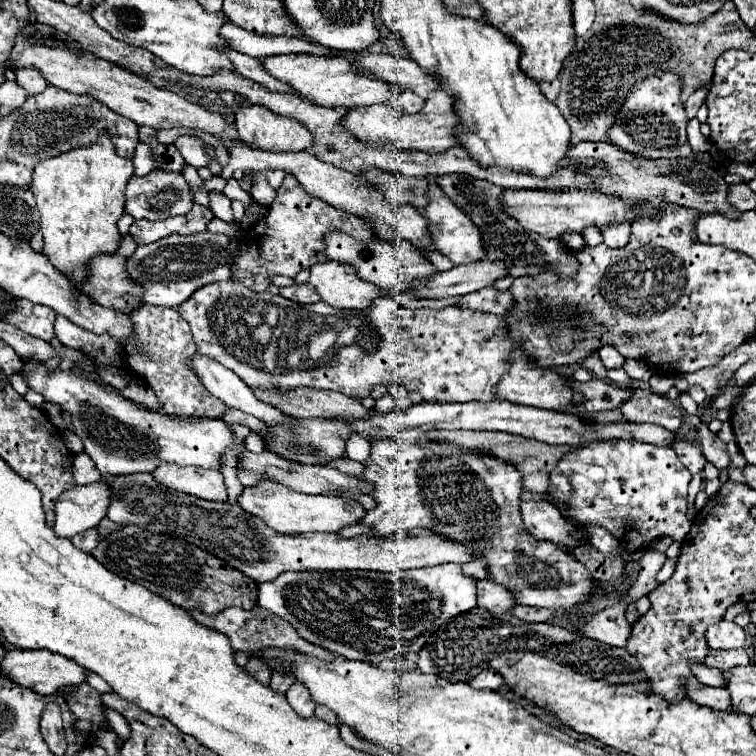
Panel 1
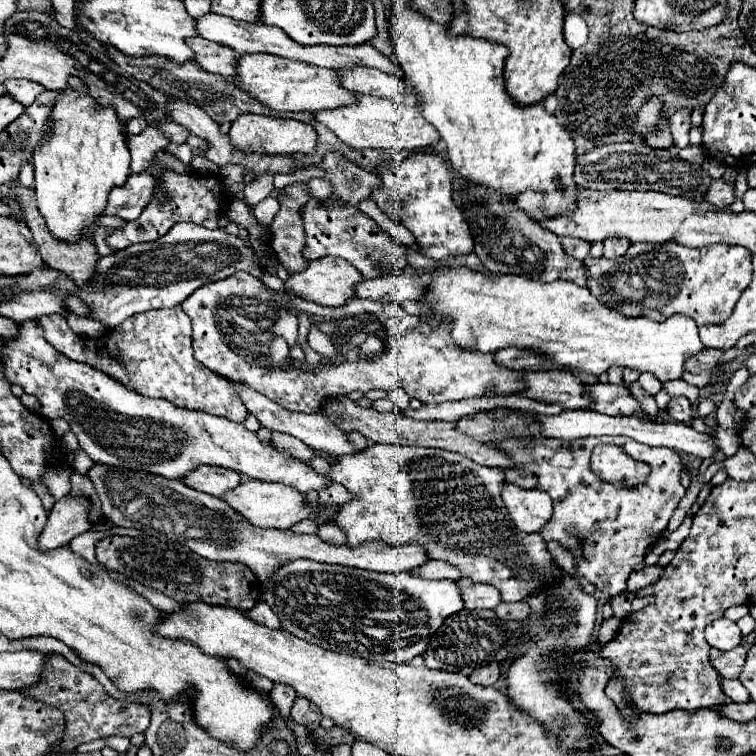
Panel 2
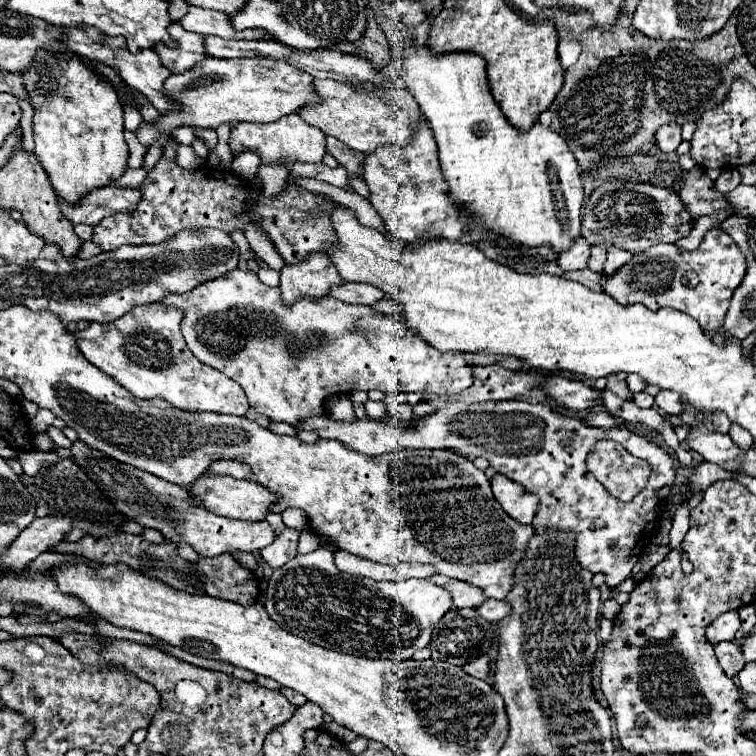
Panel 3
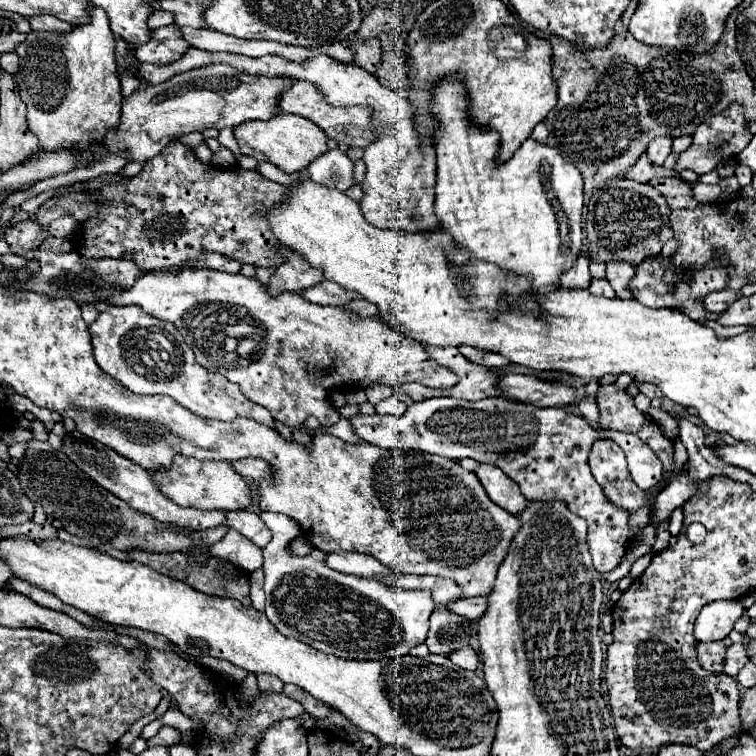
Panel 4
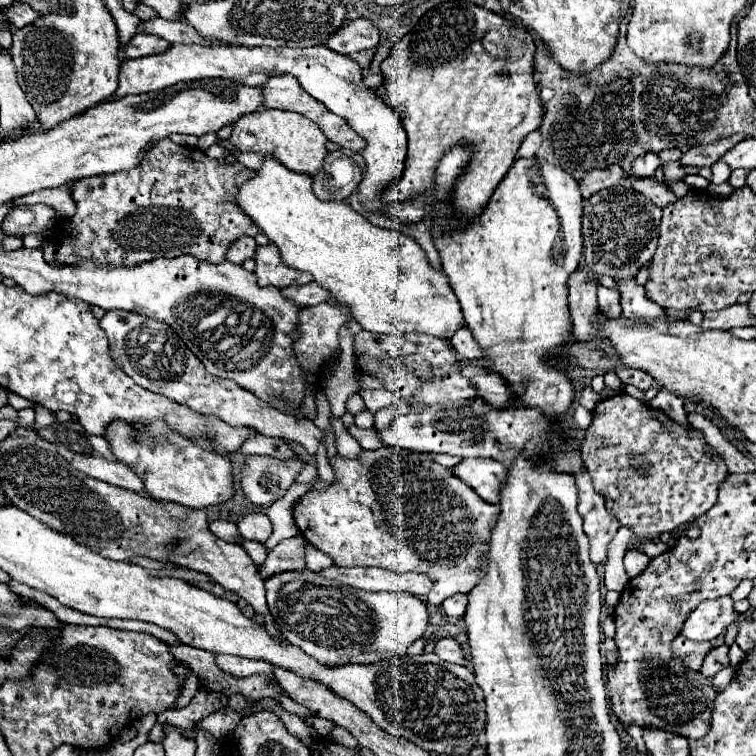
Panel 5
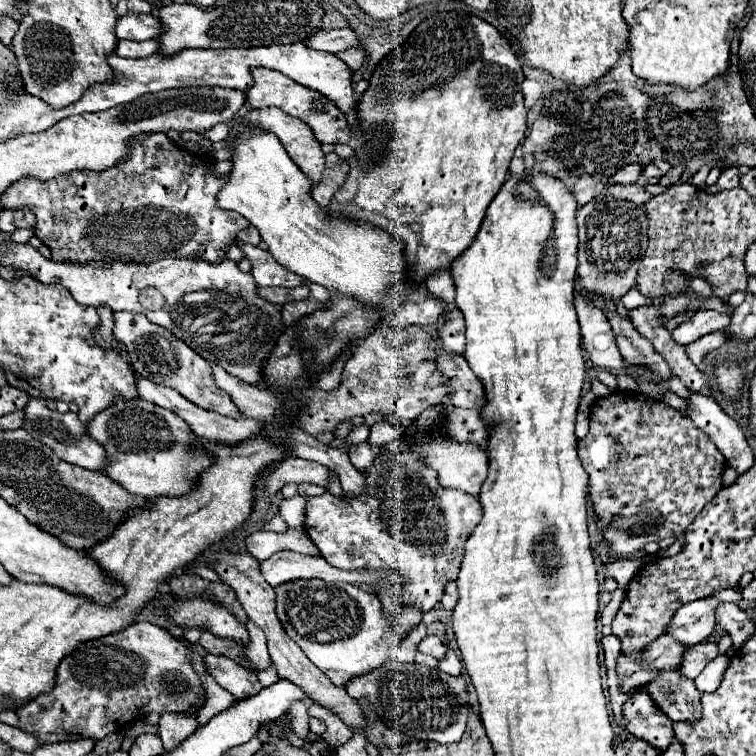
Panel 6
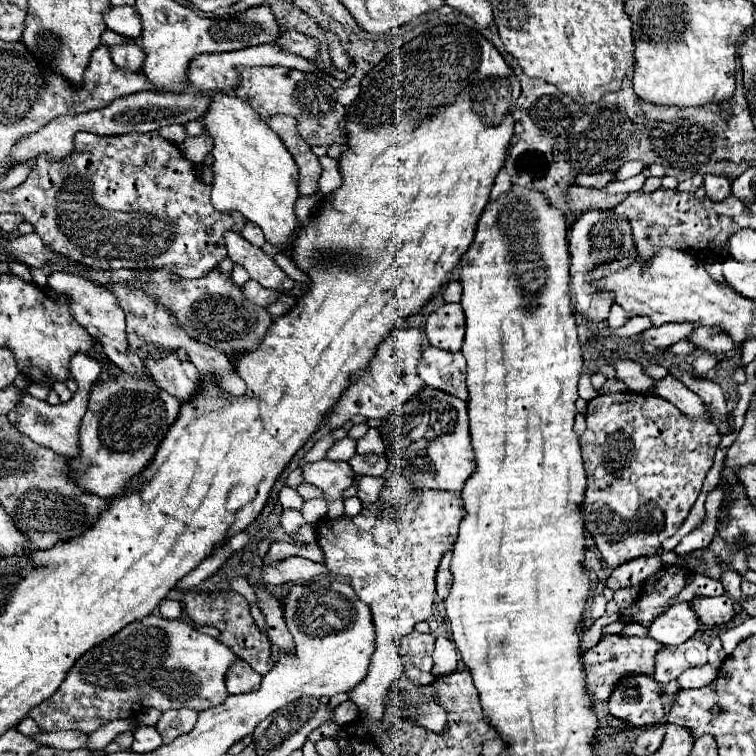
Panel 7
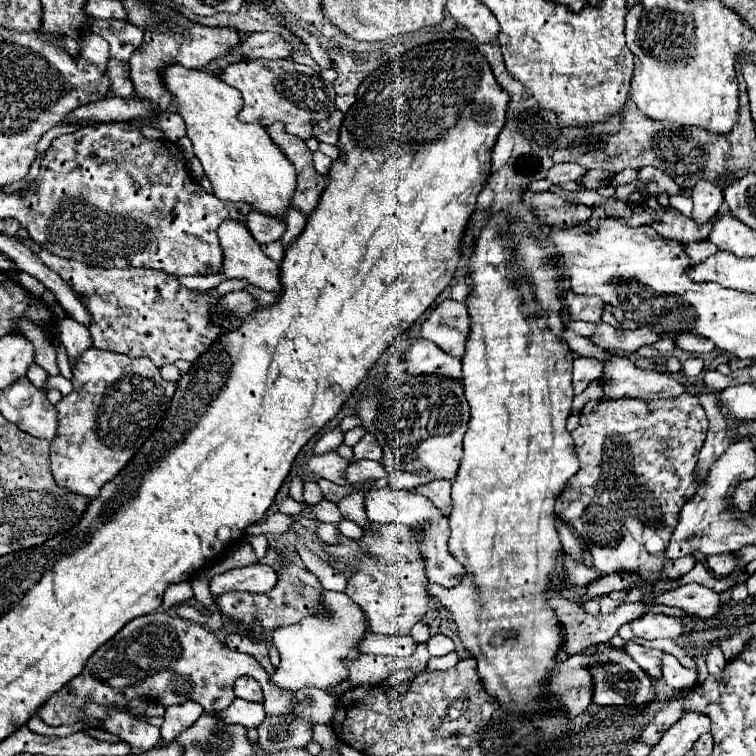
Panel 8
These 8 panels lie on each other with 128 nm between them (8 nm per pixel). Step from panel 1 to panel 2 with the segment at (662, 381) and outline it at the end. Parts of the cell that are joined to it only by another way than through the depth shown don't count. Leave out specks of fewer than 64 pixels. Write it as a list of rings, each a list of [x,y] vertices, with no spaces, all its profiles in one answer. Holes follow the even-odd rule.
[[[640,374],[640,378],[638,378],[638,382],[640,382],[640,386],[648,392],[648,394],[658,394],[660,392],[660,388],[662,388],[662,384],[652,376],[652,374]]]

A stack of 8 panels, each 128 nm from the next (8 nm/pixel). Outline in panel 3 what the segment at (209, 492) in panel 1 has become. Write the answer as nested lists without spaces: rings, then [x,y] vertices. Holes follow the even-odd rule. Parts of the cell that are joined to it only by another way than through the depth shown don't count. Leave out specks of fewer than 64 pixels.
[[[216,460],[208,468],[212,474],[230,474],[234,478],[250,478],[250,468],[248,464],[240,464],[236,460]]]

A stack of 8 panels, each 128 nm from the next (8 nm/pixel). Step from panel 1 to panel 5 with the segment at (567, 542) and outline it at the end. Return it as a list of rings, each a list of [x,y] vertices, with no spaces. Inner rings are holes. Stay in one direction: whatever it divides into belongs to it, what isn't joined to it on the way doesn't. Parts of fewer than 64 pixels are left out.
[[[462,458],[454,468],[452,474],[472,486],[472,490],[486,502],[496,504],[498,488],[504,482],[506,466],[500,462],[492,462],[488,458]]]

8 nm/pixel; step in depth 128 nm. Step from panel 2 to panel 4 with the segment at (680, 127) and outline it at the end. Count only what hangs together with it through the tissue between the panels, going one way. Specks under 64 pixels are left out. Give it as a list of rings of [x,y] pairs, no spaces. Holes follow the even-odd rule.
[[[656,138],[652,140],[652,144],[648,146],[646,150],[646,156],[648,160],[654,164],[654,166],[662,166],[662,162],[666,160],[666,156],[670,154],[670,148],[672,148],[672,138]]]

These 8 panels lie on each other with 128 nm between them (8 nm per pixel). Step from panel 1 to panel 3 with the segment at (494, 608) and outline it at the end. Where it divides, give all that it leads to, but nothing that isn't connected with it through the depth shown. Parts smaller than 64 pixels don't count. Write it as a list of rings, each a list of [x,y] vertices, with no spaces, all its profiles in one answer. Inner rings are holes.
[[[430,576],[430,580],[438,586],[444,586],[450,596],[452,596],[452,608],[450,610],[460,610],[460,608],[474,608],[478,604],[484,602],[484,594],[480,592],[480,588],[466,584],[462,580],[452,580],[452,578],[444,578],[444,576]]]

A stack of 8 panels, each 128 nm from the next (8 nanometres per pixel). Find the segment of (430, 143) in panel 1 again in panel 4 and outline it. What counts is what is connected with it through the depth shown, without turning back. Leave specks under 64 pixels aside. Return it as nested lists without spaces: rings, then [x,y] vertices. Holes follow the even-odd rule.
[[[304,80],[292,82],[292,86],[280,94],[278,108],[282,112],[300,114],[300,116],[312,120],[314,124],[318,124],[326,132],[328,138],[336,140],[338,144],[346,144],[350,148],[366,148],[372,140],[376,140],[374,132],[370,130],[370,110],[368,108],[358,108],[358,106],[354,106],[354,108],[334,108],[324,100],[324,96],[310,82],[304,82]]]

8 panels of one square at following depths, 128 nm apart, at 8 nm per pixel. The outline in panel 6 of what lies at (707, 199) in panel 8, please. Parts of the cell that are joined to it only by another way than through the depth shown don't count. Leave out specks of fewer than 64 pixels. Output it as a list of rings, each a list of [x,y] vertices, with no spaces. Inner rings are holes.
[[[724,168],[722,174],[720,174],[720,178],[718,178],[718,182],[716,182],[716,186],[724,190],[724,188],[734,188],[734,186],[738,186],[738,182],[740,182],[738,168]]]

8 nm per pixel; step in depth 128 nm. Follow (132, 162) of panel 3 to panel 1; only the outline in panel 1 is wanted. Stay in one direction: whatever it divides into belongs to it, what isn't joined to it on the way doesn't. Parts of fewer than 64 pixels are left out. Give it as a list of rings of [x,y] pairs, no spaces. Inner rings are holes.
[[[180,136],[176,140],[176,146],[178,150],[182,152],[182,158],[194,166],[194,168],[200,168],[200,166],[208,166],[210,162],[210,156],[204,152],[204,142],[196,136]],[[138,144],[136,152],[134,152],[134,174],[138,176],[146,176],[150,170],[154,170],[154,162],[152,162],[152,150],[146,144]]]

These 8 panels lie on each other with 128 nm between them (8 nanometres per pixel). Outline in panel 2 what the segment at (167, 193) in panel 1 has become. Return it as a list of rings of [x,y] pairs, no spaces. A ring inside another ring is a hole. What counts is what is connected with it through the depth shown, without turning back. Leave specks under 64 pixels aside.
[[[142,172],[130,174],[124,186],[112,188],[108,196],[108,204],[104,208],[104,216],[120,216],[122,220],[136,220],[148,200],[156,190],[156,176]]]

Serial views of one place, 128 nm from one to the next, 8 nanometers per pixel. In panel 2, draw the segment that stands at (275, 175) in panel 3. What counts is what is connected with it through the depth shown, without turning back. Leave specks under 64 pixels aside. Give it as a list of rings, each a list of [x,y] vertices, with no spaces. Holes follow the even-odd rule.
[[[268,196],[258,206],[254,206],[254,214],[256,214],[256,218],[264,226],[270,226],[270,222],[274,220],[274,216],[276,216],[278,210],[280,210],[280,204],[278,204],[278,198],[276,196]]]

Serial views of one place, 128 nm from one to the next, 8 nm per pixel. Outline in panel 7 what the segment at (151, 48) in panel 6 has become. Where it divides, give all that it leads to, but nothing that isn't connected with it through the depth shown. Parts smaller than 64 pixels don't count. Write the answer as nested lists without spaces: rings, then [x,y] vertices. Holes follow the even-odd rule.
[[[122,44],[116,48],[110,48],[110,56],[112,56],[112,62],[116,64],[116,68],[130,70],[130,72],[140,70],[142,60],[144,60],[144,52],[138,44]]]

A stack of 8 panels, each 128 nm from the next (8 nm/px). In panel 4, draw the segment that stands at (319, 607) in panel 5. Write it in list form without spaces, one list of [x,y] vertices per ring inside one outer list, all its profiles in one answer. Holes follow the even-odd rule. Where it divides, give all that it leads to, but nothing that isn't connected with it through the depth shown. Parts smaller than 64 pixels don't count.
[[[260,512],[260,518],[272,530],[272,540],[262,550],[266,616],[280,634],[296,638],[324,654],[352,660],[404,656],[426,640],[428,620],[434,610],[428,590],[400,590],[370,578],[330,570],[322,560],[326,554],[318,548],[308,556],[294,556],[286,546],[302,531],[297,522],[274,512]]]

